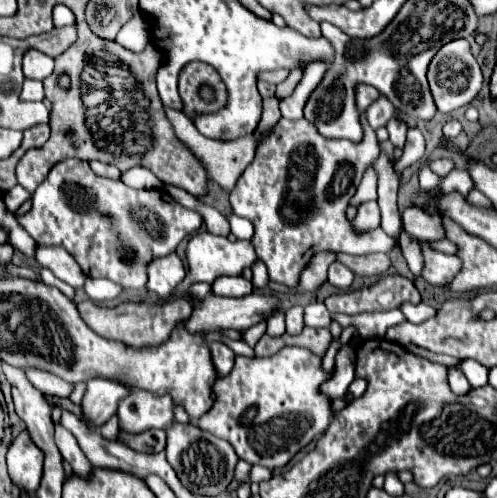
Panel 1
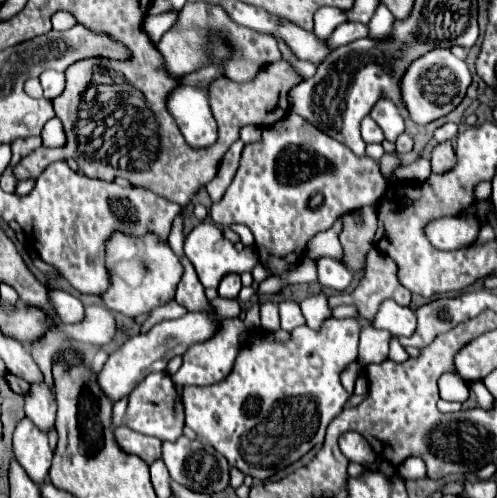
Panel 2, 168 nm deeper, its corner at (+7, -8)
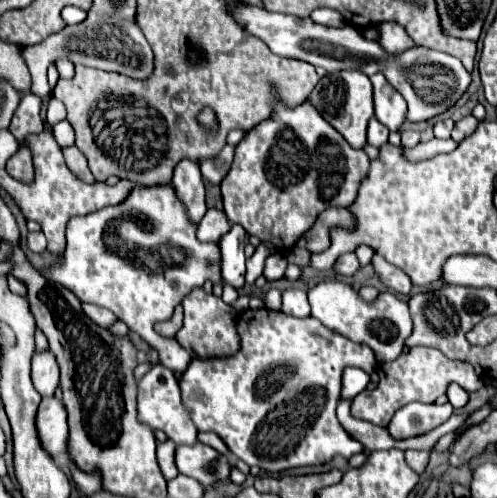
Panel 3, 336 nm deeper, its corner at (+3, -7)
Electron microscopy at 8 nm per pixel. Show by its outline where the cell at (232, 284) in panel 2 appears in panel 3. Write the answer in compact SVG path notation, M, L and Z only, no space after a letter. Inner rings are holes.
M232 225L228 235L220 241L220 251L222 251L222 283L232 285L234 289L240 289L245 283L246 256L245 242L247 233L244 227Z

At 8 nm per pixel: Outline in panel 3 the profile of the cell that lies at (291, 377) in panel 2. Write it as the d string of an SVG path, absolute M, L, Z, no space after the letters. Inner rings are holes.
M248 309L244 313L238 315L238 331L240 331L240 351L232 357L224 357L224 359L208 359L208 361L200 361L200 359L192 359L190 367L186 373L182 373L180 379L180 389L184 395L184 405L188 407L188 411L192 413L192 421L196 425L198 431L212 431L216 433L230 449L230 453L234 453L238 459L242 459L246 465L250 467L260 467L266 473L278 473L278 471L286 471L290 467L302 467L302 465L320 465L324 461L330 461L334 455L342 455L346 459L350 459L352 455L358 453L366 453L364 445L360 441L356 441L336 419L336 405L340 401L340 377L342 371L348 365L360 367L360 369L376 369L376 357L374 351L366 345L366 343L356 343L344 335L332 333L328 331L318 319L308 317L308 319L296 319L290 315L284 315L282 311L270 311L270 309Z

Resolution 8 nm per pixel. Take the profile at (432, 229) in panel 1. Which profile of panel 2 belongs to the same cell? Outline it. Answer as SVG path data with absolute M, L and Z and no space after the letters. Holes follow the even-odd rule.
M474 214L440 218L426 226L428 240L440 250L456 250L472 244L480 232L480 220Z

